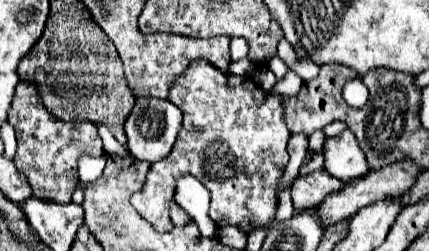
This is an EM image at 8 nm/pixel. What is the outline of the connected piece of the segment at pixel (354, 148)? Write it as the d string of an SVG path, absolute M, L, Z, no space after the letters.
M343 130L339 136L327 138L323 156L325 170L343 182L365 176L369 172L367 158L363 158L363 150L359 150L359 142L351 130Z

